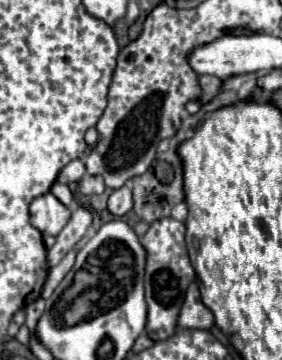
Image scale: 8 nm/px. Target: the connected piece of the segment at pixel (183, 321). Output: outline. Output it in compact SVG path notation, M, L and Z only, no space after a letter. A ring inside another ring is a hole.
M193 281L189 285L189 289L187 289L185 303L181 307L179 327L185 327L185 329L209 329L213 323L215 323L213 313L201 303L197 283Z

